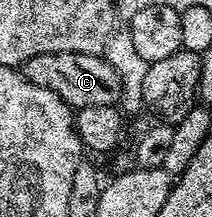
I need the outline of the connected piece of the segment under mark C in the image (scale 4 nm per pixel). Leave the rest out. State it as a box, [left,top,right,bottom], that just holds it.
[23,53,121,111]

